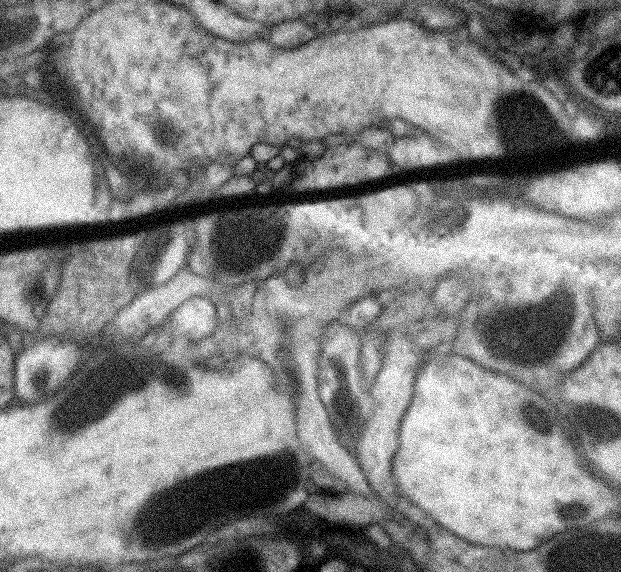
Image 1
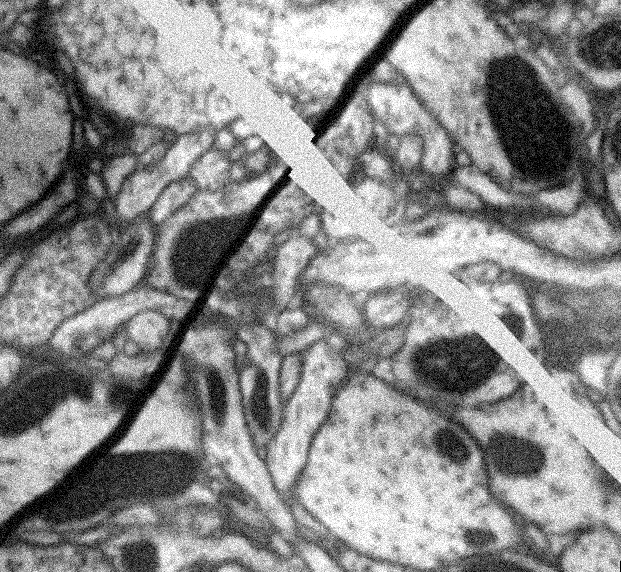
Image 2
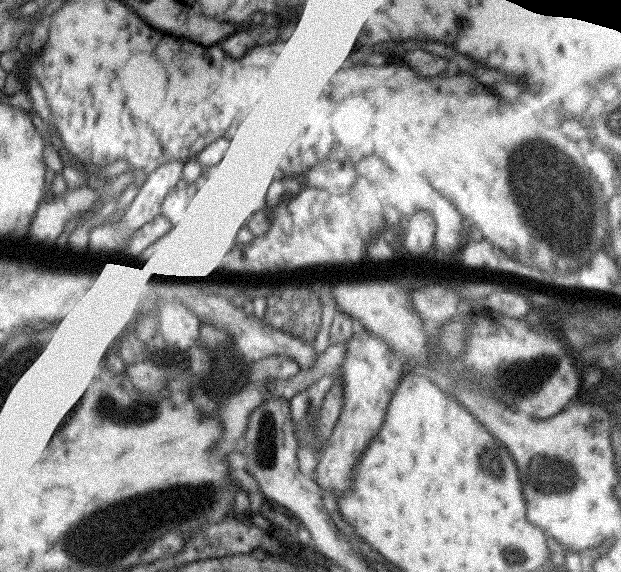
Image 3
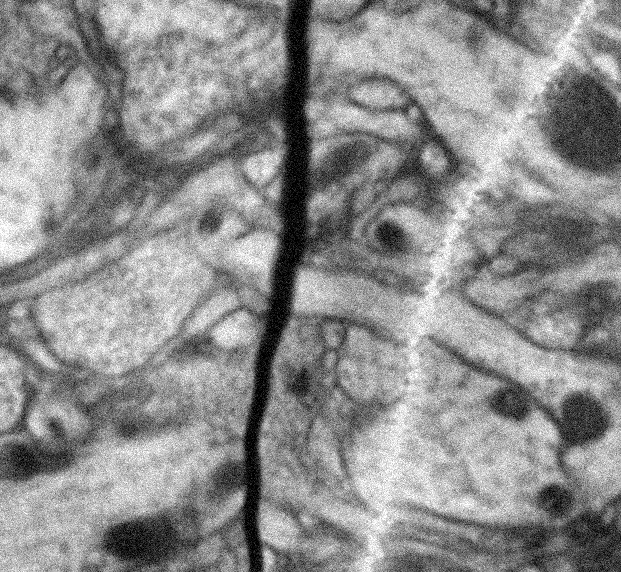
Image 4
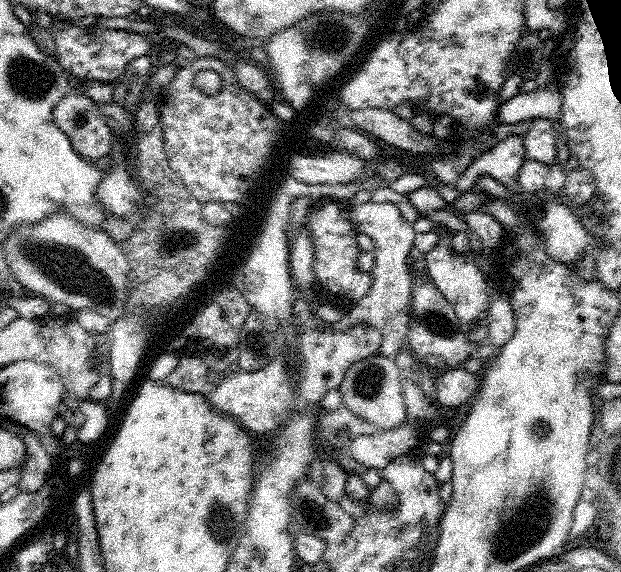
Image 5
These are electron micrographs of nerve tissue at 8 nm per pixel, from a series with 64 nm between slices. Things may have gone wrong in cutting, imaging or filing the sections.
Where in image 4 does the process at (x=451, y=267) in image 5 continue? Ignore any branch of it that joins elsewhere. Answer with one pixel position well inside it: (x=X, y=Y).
(x=343, y=118)

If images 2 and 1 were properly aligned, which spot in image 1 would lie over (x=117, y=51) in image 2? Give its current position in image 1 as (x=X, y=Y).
(x=129, y=88)

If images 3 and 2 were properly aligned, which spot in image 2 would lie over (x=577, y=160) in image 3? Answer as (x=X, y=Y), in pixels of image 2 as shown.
(x=557, y=92)

